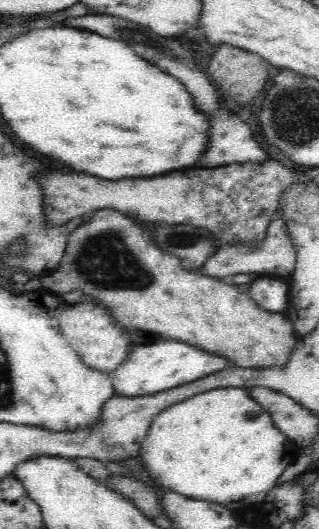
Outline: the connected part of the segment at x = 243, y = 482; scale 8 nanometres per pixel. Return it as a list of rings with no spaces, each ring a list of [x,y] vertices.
[[[228,387],[198,393],[155,416],[138,453],[143,468],[154,479],[154,485],[193,499],[211,499],[213,503],[223,503],[231,509],[245,509],[247,505],[261,503],[274,487],[277,477],[301,451],[295,442],[274,427],[270,413],[245,388]]]

